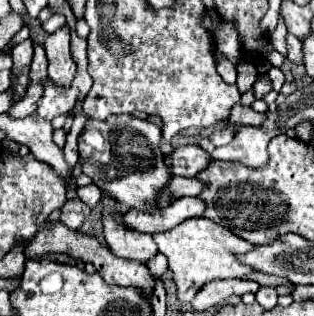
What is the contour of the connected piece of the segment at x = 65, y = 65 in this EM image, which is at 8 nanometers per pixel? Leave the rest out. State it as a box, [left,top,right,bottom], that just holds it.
[44,25,76,87]

